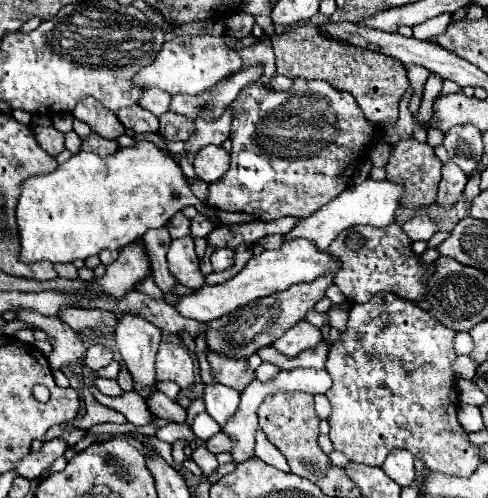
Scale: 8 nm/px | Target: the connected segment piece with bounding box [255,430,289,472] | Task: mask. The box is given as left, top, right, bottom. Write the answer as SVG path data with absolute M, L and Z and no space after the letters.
M257 430L257 442L255 442L255 456L261 458L263 462L283 470L283 472L289 472L289 466L287 466L287 460L285 456L263 436L261 430Z

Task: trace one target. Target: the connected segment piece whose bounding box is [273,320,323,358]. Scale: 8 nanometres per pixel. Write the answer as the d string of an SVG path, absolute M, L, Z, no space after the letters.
M301 320L299 324L295 324L293 328L289 328L279 340L273 342L273 346L283 352L285 356L297 356L303 350L315 348L319 342L323 340L321 330L315 328L313 324L309 324L307 320Z

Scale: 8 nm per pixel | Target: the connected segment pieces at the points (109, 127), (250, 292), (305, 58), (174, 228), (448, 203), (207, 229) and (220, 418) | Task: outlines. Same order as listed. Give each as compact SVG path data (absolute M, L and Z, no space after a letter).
M83 98L75 110L73 110L73 116L83 120L85 124L91 126L93 132L97 132L101 138L107 138L107 140L113 140L121 134L125 134L125 128L123 124L119 122L119 118L103 108L101 104L97 104L97 100L91 100L91 98Z
M291 240L291 242L283 242L281 248L277 248L277 250L265 250L263 254L253 256L235 278L231 278L223 284L215 284L215 286L205 284L203 288L195 290L193 294L179 298L175 308L185 318L193 318L197 322L211 322L227 312L237 310L239 306L245 306L251 300L269 296L273 292L287 290L291 284L311 282L317 276L323 276L327 272L337 272L339 268L341 268L341 262L333 260L327 252L319 252L309 240Z
M309 22L291 28L281 36L271 36L271 46L277 56L275 64L279 74L287 78L301 76L309 80L325 80L337 90L347 90L361 106L367 120L377 122L381 126L389 126L397 120L399 100L409 88L405 66L399 64L399 60L379 52L355 48L337 40L327 40L325 36L321 36L319 28Z
M179 211L167 223L167 228L172 239L190 235L190 220Z
M449 162L443 166L443 180L439 184L439 194L437 194L437 204L443 208L455 206L455 202L461 198L463 188L467 184L467 176L459 172L459 168Z
M197 214L191 220L191 236L193 238L207 238L211 232L213 232L213 224L203 214Z
M211 384L205 386L205 404L207 404L207 414L223 426L231 414L235 414L235 408L239 406L239 392L221 384Z

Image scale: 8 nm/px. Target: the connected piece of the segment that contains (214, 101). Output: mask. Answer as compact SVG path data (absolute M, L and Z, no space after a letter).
M257 64L239 70L229 78L223 78L219 84L215 84L215 88L211 88L211 92L205 90L195 96L177 94L171 100L171 112L183 114L189 120L197 120L197 118L215 120L225 112L225 108L229 108L229 104L237 98L241 88L249 86L251 82L257 82L261 74L263 74L263 66Z

